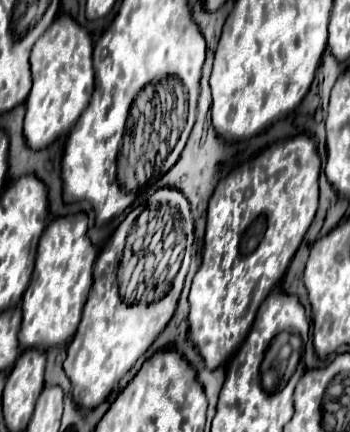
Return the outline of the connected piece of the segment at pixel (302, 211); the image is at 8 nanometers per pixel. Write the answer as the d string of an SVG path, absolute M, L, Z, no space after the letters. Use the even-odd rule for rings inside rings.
M301 133L291 139L277 141L263 149L255 159L247 161L239 175L221 179L209 199L207 229L203 245L203 263L193 277L189 293L189 333L209 369L219 367L227 357L241 347L247 337L261 301L269 295L275 283L285 275L305 231L309 229L319 197L321 159L309 135Z

